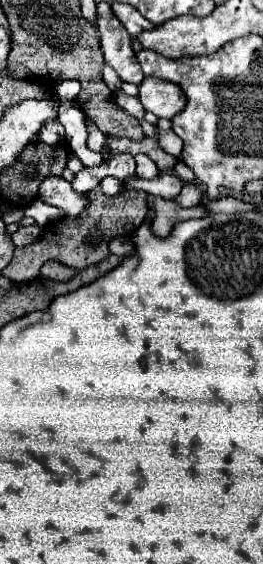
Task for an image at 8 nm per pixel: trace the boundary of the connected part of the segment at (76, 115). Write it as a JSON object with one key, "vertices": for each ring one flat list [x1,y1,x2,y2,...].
{"vertices":[[61,103,59,105,59,123,65,127,65,139,75,151,75,155,81,159,85,167,95,167,103,161,101,153,93,153,87,149,87,127,85,127,85,113,79,107,79,103]]}

